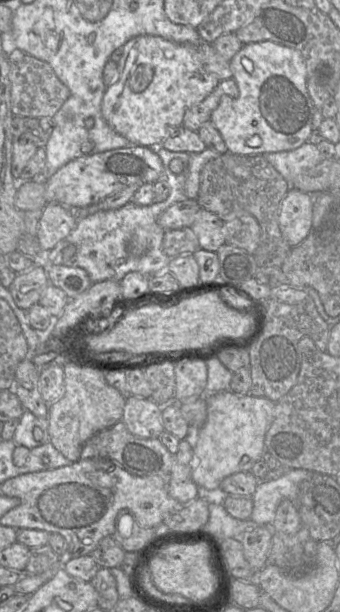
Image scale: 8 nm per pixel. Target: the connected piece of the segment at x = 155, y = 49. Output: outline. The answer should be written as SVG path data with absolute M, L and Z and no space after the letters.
M142 35L130 39L118 62L117 80L104 92L101 113L108 125L128 139L133 146L156 148L175 133L183 123L185 113L206 98L220 82L217 75L204 70L197 46L180 44L160 36Z

